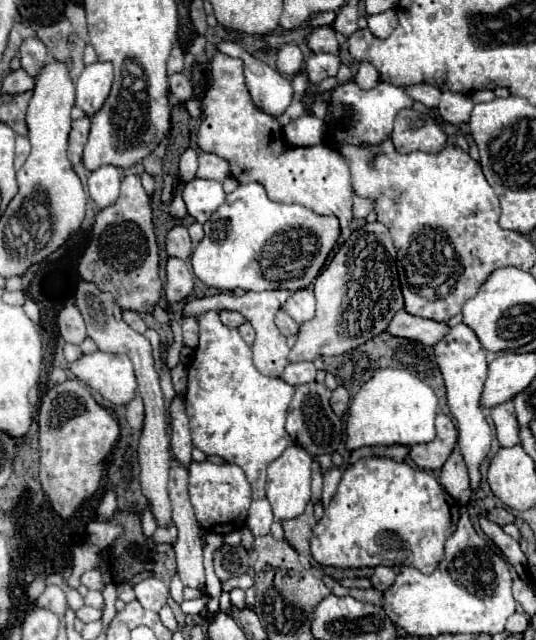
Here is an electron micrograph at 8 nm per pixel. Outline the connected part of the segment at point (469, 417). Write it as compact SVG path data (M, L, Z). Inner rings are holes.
M457 324L449 328L449 332L435 344L435 360L443 374L447 386L447 402L449 410L459 426L459 448L467 462L471 476L471 490L479 488L479 464L487 458L491 444L491 428L483 416L483 408L479 406L479 396L483 390L483 382L487 378L487 358L481 342L475 332L465 324Z

